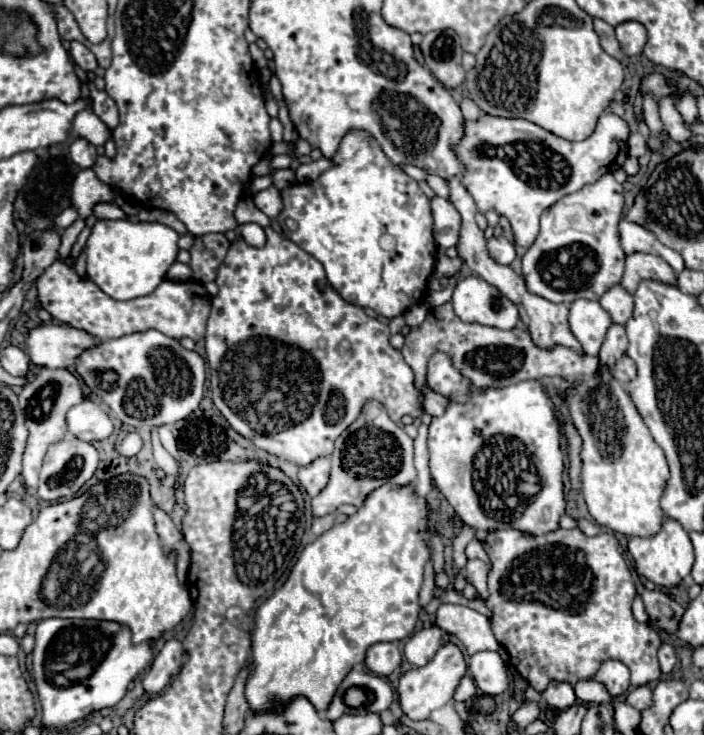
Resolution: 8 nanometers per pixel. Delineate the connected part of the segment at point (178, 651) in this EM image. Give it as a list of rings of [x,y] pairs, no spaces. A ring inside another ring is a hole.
[[[172,638],[154,658],[150,670],[144,676],[144,690],[148,694],[158,694],[170,680],[180,672],[182,666],[182,642]]]

